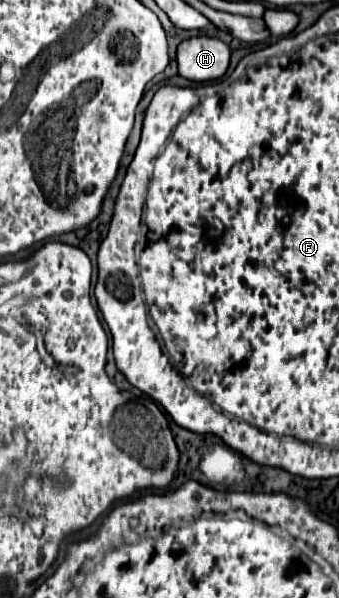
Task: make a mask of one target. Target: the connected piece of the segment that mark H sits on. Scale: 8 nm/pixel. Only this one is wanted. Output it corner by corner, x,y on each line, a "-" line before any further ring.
188,38
178,46
176,62
180,76
192,82
218,80
228,70
230,48
218,38

